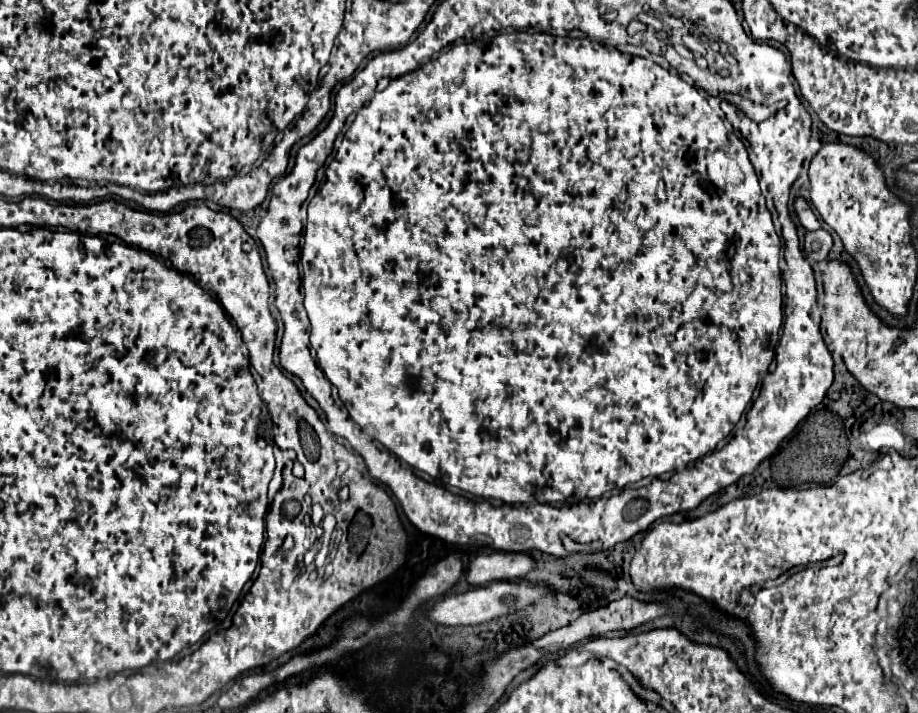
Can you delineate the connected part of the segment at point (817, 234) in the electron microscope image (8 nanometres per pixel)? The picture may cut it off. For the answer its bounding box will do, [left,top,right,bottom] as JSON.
[804,229,832,261]

